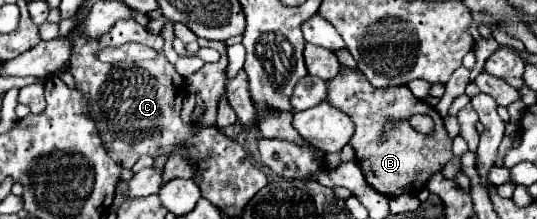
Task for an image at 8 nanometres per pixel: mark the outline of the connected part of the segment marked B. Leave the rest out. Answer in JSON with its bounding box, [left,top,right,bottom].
[327,68,453,198]

